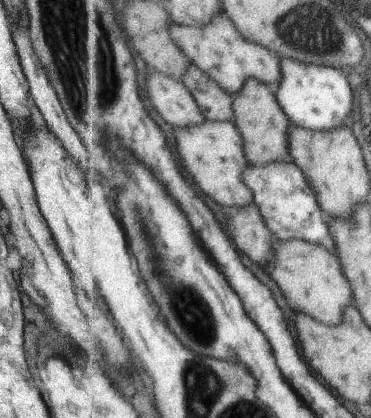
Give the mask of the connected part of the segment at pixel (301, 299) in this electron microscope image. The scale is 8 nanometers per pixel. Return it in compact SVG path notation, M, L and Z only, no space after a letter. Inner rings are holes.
M275 239L274 255L270 269L265 272L282 289L297 311L331 326L345 319L347 309L354 305L354 291L337 254L304 239L292 239L289 242Z

